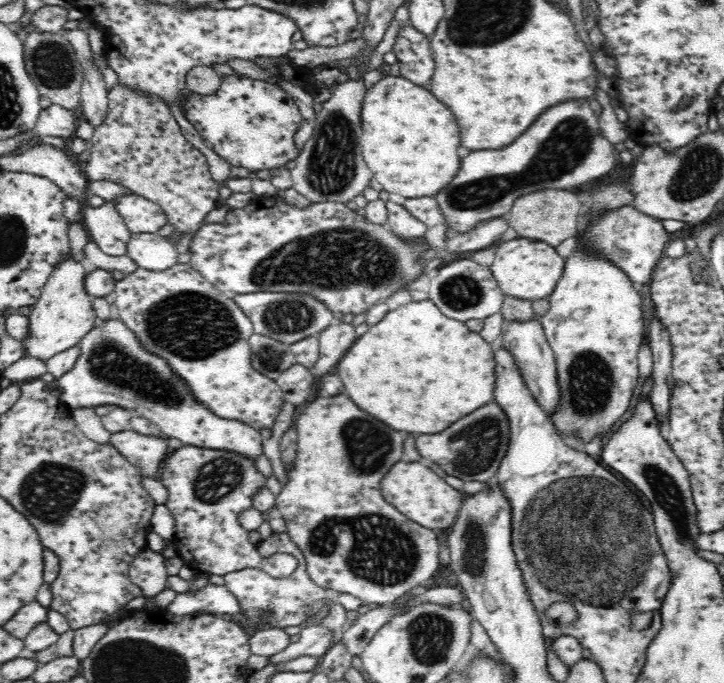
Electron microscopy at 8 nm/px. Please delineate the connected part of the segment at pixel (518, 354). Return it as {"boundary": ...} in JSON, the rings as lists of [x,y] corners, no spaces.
{"boundary":[[[532,316],[530,320],[512,320],[504,323],[502,327],[501,345],[506,347],[512,358],[516,359],[516,366],[520,369],[520,374],[525,385],[530,389],[536,402],[543,408],[543,411],[554,414],[560,404],[560,387],[556,376],[556,359],[554,351],[547,341],[546,333],[539,321],[540,317]]]}

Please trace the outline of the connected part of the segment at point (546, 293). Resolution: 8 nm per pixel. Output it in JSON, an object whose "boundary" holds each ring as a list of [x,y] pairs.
{"boundary":[[[518,236],[514,240],[500,244],[500,248],[494,252],[494,260],[490,266],[505,295],[531,302],[540,298],[546,299],[554,292],[564,267],[565,260],[552,245]]]}

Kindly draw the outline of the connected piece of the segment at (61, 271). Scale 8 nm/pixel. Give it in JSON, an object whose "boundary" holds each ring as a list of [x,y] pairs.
{"boundary":[[[66,255],[55,265],[50,278],[42,289],[40,298],[30,308],[28,336],[22,342],[24,354],[46,362],[59,352],[79,344],[80,340],[94,328],[96,312],[92,307],[95,300],[84,287],[87,268],[80,261]]]}

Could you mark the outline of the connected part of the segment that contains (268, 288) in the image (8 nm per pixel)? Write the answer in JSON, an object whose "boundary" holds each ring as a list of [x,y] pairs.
{"boundary":[[[256,195],[245,207],[240,209],[229,209],[226,220],[222,224],[204,224],[196,232],[192,233],[192,244],[188,248],[191,254],[189,260],[192,268],[204,275],[220,292],[226,294],[248,294],[251,292],[303,292],[310,296],[315,296],[316,300],[323,302],[333,314],[362,314],[372,306],[381,302],[384,298],[394,296],[398,290],[402,290],[406,284],[418,280],[422,276],[425,264],[422,262],[422,254],[430,248],[426,239],[416,239],[415,241],[404,241],[396,236],[396,233],[387,230],[381,224],[369,222],[365,216],[358,216],[356,211],[348,208],[346,203],[341,202],[319,202],[310,203],[305,208],[290,205],[284,199],[277,196]]]}

